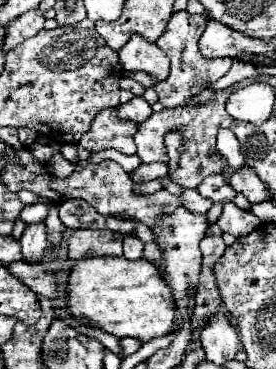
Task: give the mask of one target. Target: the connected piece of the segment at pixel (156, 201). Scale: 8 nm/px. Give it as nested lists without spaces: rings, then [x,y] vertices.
[[[103,160],[99,164],[91,162],[77,162],[75,172],[69,178],[51,178],[49,176],[49,188],[53,188],[57,194],[61,194],[61,200],[65,198],[85,198],[93,208],[97,208],[101,214],[127,214],[131,218],[141,220],[143,224],[157,224],[161,216],[171,214],[178,206],[187,206],[187,209],[195,214],[205,214],[211,208],[211,200],[203,198],[197,190],[185,190],[180,196],[159,190],[153,196],[133,194],[133,180],[130,175],[113,160]]]

